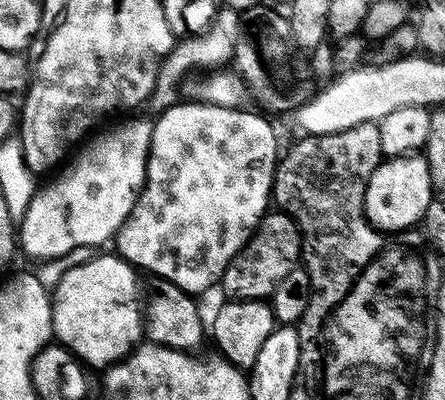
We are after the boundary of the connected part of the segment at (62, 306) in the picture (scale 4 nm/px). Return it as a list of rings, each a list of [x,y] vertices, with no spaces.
[[[96,254],[84,265],[74,266],[62,274],[56,287],[51,289],[52,301],[52,335],[68,351],[73,352],[76,359],[93,369],[107,369],[121,361],[133,348],[141,343],[144,336],[144,313],[142,311],[142,288],[137,269],[127,260],[114,258],[111,254]]]

